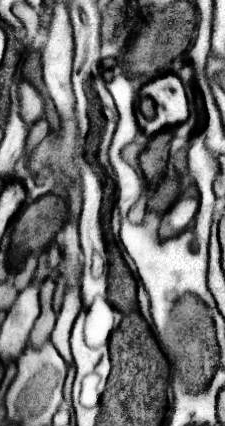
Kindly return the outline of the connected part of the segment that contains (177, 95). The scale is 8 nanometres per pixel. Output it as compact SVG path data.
M164 74L142 86L140 96L154 100L154 118L150 120L148 134L156 134L162 128L182 124L188 118L188 98L182 80L176 74Z

